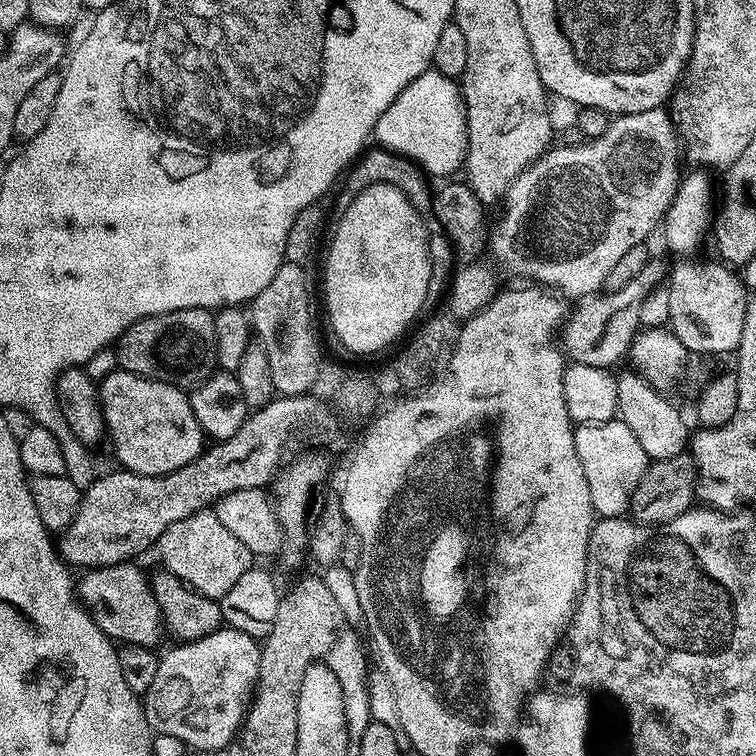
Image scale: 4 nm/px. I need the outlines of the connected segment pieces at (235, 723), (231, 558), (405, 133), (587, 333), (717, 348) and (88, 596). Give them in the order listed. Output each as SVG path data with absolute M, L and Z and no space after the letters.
M221 626L216 631L197 640L180 642L168 653L160 656L158 675L154 686L142 697L144 713L153 733L174 734L189 749L201 748L208 753L215 748L224 748L237 739L244 717L254 695L256 679L260 677L260 649L257 637L239 632L237 628Z
M212 510L182 518L182 522L174 522L174 526L170 526L160 535L159 548L160 560L164 563L161 565L167 571L184 581L189 588L202 593L203 596L209 596L214 601L219 601L220 597L226 594L226 590L230 590L230 586L234 586L234 582L238 582L238 578L242 578L242 574L246 574L246 570L254 564L252 552L246 550L246 546L242 546L242 542L238 542L238 538L234 538L234 534L230 534L230 530L222 526L222 522L218 522L216 513Z
M434 70L423 72L421 76L414 78L414 82L410 82L410 86L406 86L406 90L402 90L402 94L398 94L398 98L394 98L394 102L390 102L386 114L378 118L374 140L379 147L415 160L429 177L448 178L452 173L461 171L468 151L468 114L464 111L461 85Z
M650 258L646 266L642 266L638 278L634 278L634 282L626 282L622 290L583 297L573 312L571 309L570 317L562 330L562 346L567 359L578 364L607 369L611 369L612 364L618 363L623 356L625 359L632 347L632 339L641 331L639 311L642 302L646 302L648 295L655 288L661 287L665 280L666 270L664 274L663 266L656 258Z
M686 264L680 270L671 271L666 287L670 294L670 331L688 348L689 353L701 352L704 356L720 356L723 352L735 353L742 338L742 322L746 322L746 306L749 289L744 287L743 279L731 269L714 264Z
M125 562L123 564L111 564L105 568L94 568L83 573L84 577L78 580L78 596L85 608L89 609L92 617L96 619L96 625L109 636L113 642L121 645L132 645L138 648L157 647L160 635L165 634L164 612L160 609L158 598L152 589L151 579L140 568L135 568L135 563Z

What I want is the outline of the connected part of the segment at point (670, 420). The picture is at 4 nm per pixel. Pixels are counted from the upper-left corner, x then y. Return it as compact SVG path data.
M629 371L616 376L618 419L634 430L634 438L638 438L642 450L646 450L649 461L685 455L690 444L690 431L683 414L671 404L673 401L669 397L654 390L654 386L650 386L650 382L638 371Z

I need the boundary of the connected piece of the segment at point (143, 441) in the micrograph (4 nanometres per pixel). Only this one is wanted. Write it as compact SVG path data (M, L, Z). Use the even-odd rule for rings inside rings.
M117 370L99 381L98 399L104 416L106 440L112 443L112 452L121 469L137 472L143 476L170 474L198 458L206 448L204 431L194 418L194 410L189 393L183 388L175 388L161 380L150 380L147 376L135 376L132 372Z

